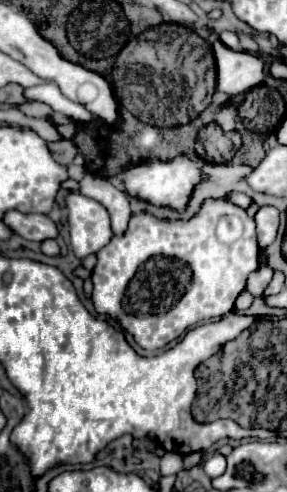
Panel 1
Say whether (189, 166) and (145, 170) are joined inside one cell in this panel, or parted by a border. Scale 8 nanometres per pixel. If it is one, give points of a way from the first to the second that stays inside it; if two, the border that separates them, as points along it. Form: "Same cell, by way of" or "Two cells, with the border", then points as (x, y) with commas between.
Same cell, by way of (167, 171)

